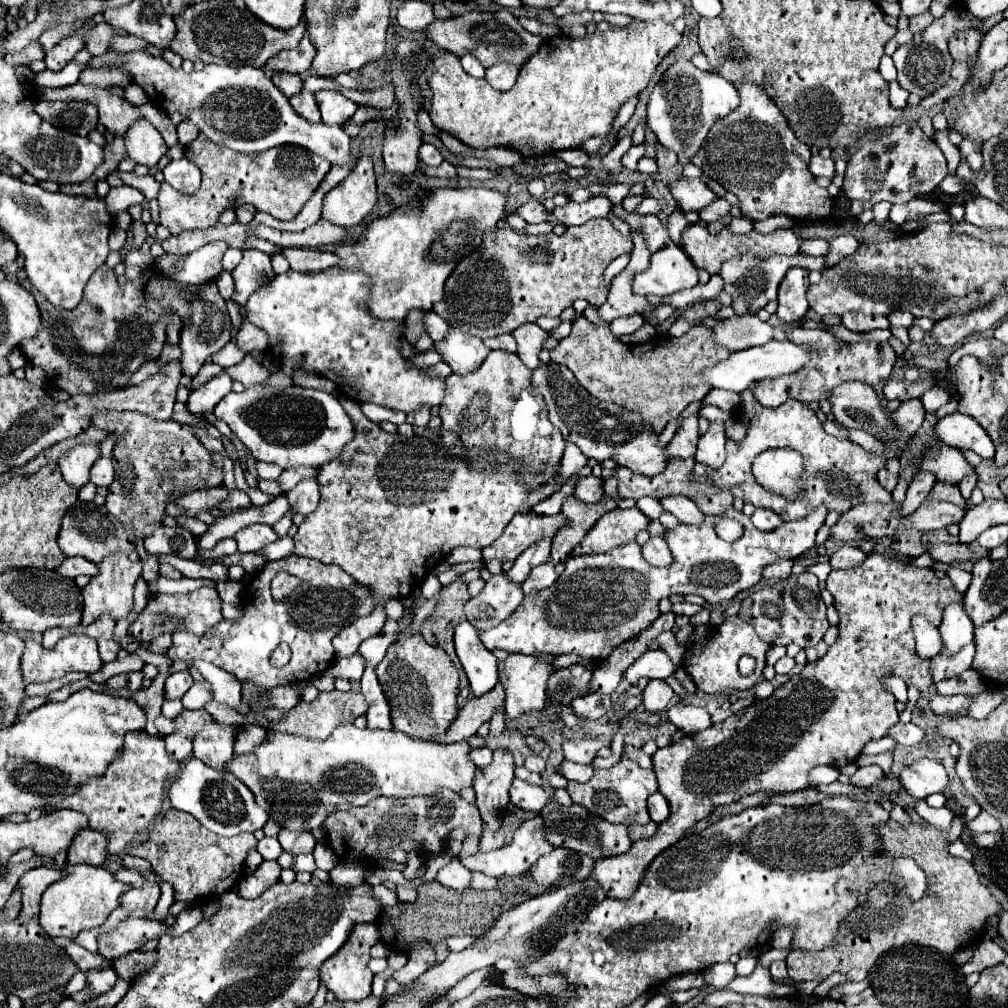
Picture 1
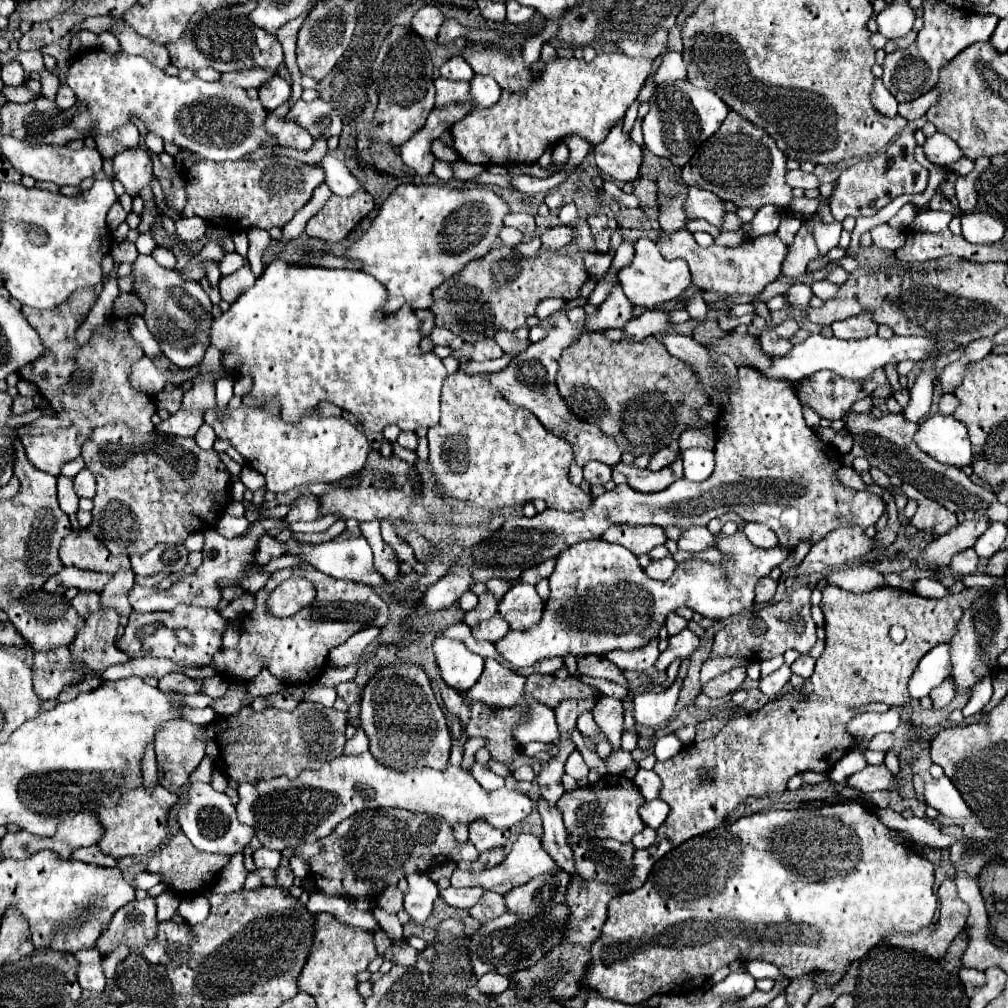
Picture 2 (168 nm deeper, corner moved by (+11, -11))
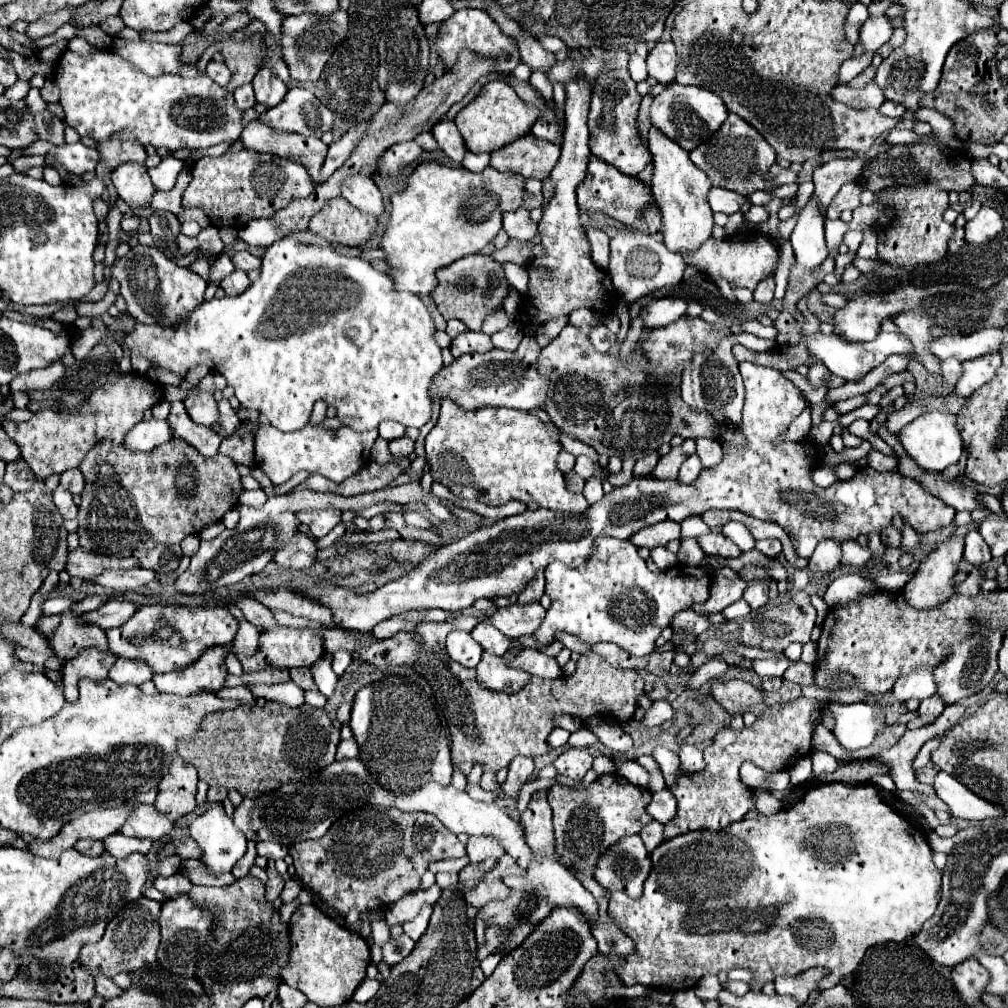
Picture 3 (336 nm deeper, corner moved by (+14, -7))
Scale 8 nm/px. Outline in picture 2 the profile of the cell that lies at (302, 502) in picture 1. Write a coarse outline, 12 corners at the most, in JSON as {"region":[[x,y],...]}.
{"region":[[312,498],[294,504],[284,522],[316,520],[318,502]]}

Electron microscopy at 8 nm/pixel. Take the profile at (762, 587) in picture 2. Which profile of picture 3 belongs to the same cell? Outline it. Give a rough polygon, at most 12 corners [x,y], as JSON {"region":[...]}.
{"region":[[751,582],[743,598],[753,610],[769,600],[769,588],[763,582]]}

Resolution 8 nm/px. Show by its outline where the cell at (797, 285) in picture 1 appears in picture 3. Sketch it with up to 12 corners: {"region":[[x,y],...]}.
{"region":[[831,160],[815,168],[815,198],[825,210],[865,160]]}

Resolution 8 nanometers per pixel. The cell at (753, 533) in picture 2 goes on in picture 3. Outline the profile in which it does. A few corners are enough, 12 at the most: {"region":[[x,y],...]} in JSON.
{"region":[[757,540],[755,548],[769,558],[781,554],[779,540]]}

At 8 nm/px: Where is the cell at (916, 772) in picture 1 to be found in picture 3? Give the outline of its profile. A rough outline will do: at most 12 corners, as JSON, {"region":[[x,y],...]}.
{"region":[[947,772],[933,786],[955,818],[1005,816],[999,804],[979,800]]}

